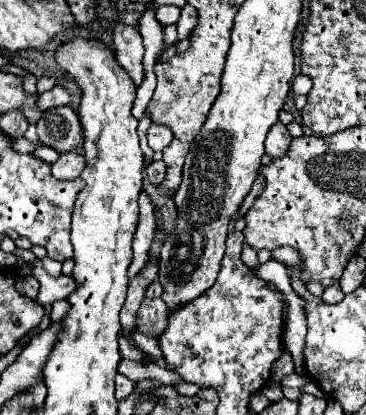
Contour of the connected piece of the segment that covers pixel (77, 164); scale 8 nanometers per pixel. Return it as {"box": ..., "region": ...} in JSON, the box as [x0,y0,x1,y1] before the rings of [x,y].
{"box":[52,151,84,181],"region":[[[68,151],[68,153],[62,153],[60,159],[52,165],[52,175],[56,179],[68,181],[68,179],[80,177],[82,169],[84,169],[84,155],[76,151]]]}

